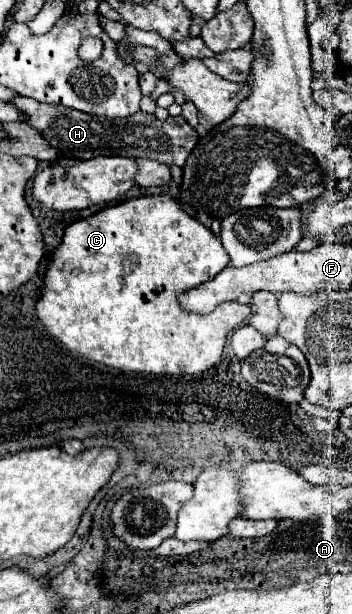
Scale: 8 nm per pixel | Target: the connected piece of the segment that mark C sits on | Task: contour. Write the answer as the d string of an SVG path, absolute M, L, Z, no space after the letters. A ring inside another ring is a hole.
M150 195L150 197L130 199L130 201L124 201L120 205L106 207L106 209L102 209L102 213L96 213L88 219L82 219L82 221L72 223L70 227L66 227L62 245L54 251L52 261L46 269L46 281L44 281L46 287L44 287L42 297L36 301L36 315L42 321L42 325L48 329L48 333L52 337L56 337L68 351L80 353L82 357L86 357L90 361L104 363L104 365L120 369L120 371L136 371L136 373L152 373L152 375L194 375L194 373L202 373L202 371L208 371L210 367L214 367L216 363L220 363L222 349L224 349L224 343L226 343L226 335L250 317L250 307L230 303L222 309L214 309L208 315L196 315L196 313L184 311L178 305L176 295L184 289L196 287L196 285L212 279L220 269L224 269L228 265L228 261L230 261L228 253L224 253L224 247L220 245L220 239L208 227L204 227L202 223L192 219L188 213L184 213L172 197L168 197L168 195Z

